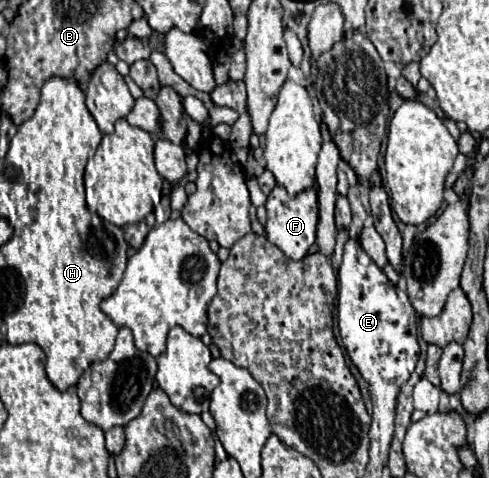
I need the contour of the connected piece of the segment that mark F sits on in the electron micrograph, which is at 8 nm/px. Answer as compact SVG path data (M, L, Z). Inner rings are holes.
M276 185L274 191L268 195L266 201L268 221L266 221L266 237L274 245L278 245L286 257L292 261L304 259L308 249L316 241L316 223L318 223L318 203L316 203L316 189L308 189L300 193L300 197L288 197L282 185Z

